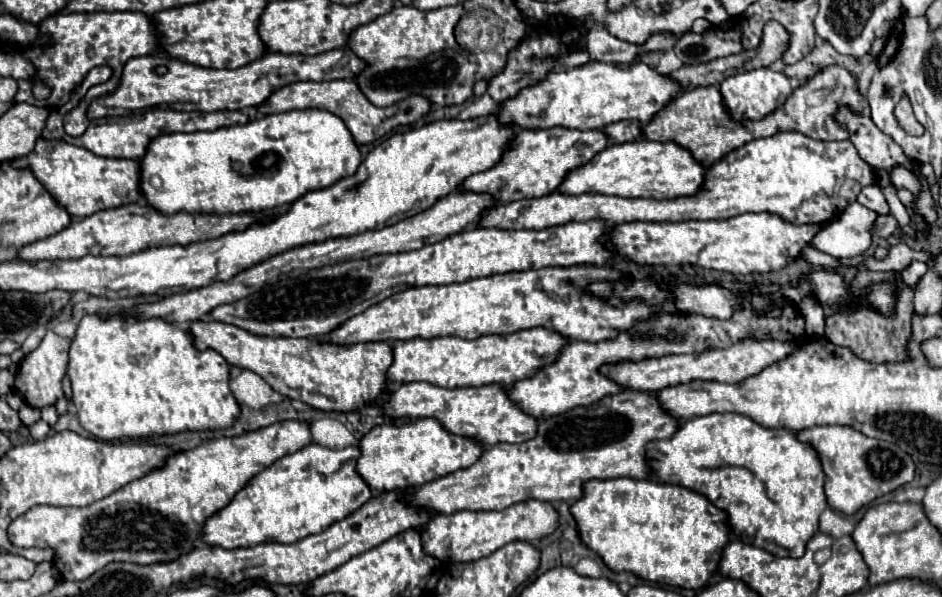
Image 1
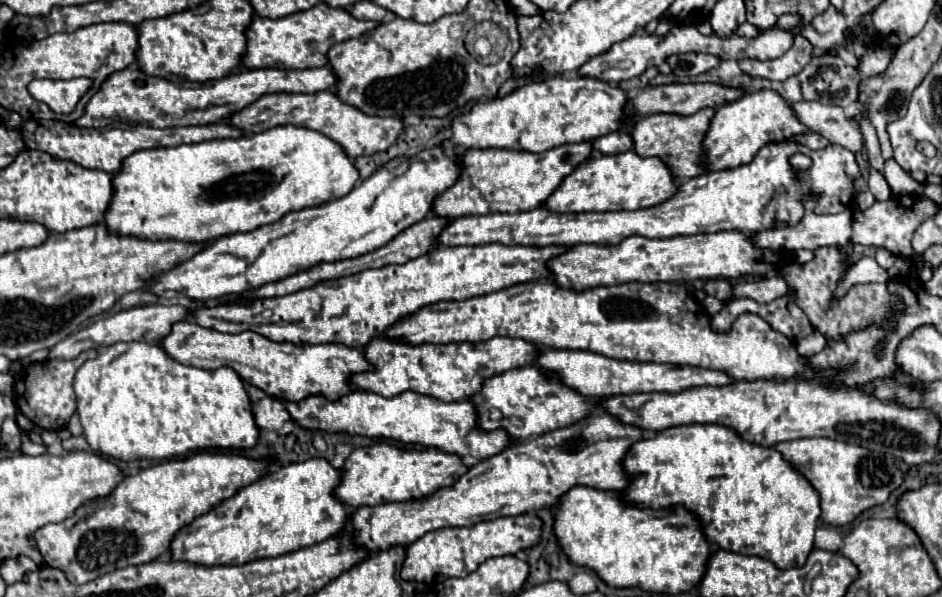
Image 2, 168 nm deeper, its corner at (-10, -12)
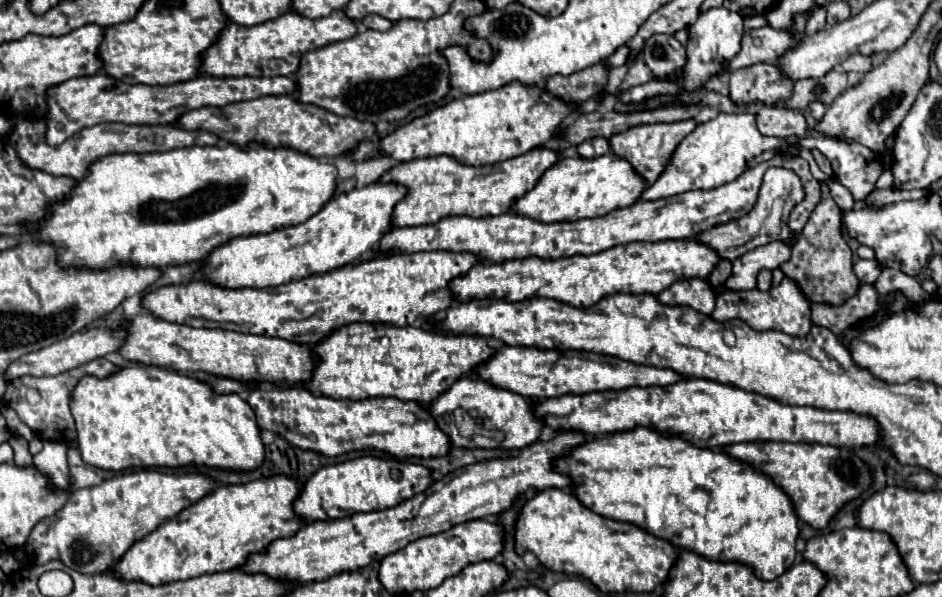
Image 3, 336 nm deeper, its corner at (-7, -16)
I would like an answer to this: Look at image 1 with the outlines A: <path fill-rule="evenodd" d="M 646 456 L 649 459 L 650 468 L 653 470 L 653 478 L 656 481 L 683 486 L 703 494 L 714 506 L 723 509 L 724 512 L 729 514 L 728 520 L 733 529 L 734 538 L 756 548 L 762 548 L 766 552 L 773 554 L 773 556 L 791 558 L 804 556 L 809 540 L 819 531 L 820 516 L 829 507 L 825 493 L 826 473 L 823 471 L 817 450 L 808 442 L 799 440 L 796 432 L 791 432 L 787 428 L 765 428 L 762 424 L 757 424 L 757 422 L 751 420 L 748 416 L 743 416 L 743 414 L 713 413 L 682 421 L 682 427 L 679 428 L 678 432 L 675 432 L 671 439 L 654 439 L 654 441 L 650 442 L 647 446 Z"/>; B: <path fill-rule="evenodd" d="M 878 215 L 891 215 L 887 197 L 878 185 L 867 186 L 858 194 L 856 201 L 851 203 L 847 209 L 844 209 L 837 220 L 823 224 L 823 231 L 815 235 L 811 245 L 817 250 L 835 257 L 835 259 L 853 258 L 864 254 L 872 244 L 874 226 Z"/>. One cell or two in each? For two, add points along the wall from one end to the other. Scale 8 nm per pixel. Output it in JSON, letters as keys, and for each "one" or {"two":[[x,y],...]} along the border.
{"A":"one","B":{"two":[[855,201],[867,207],[878,214]]}}

